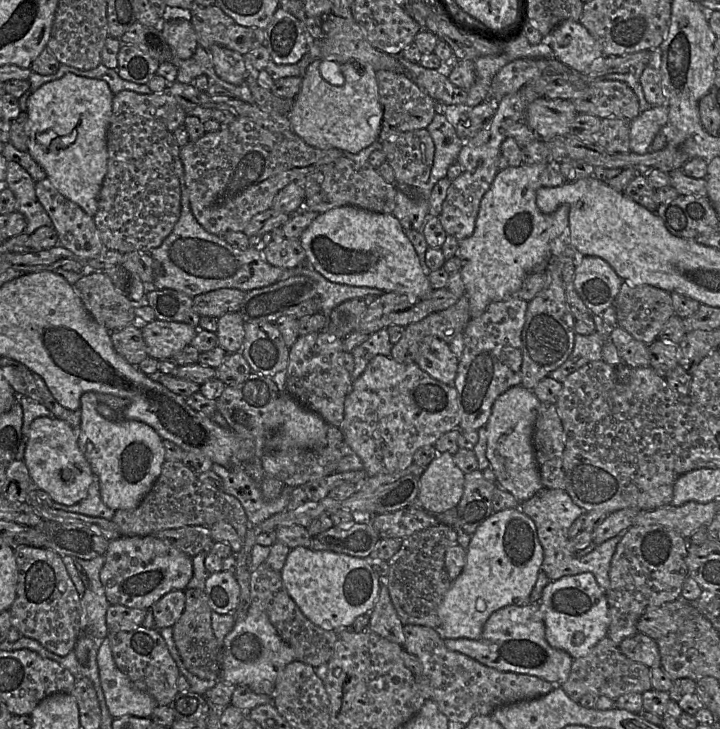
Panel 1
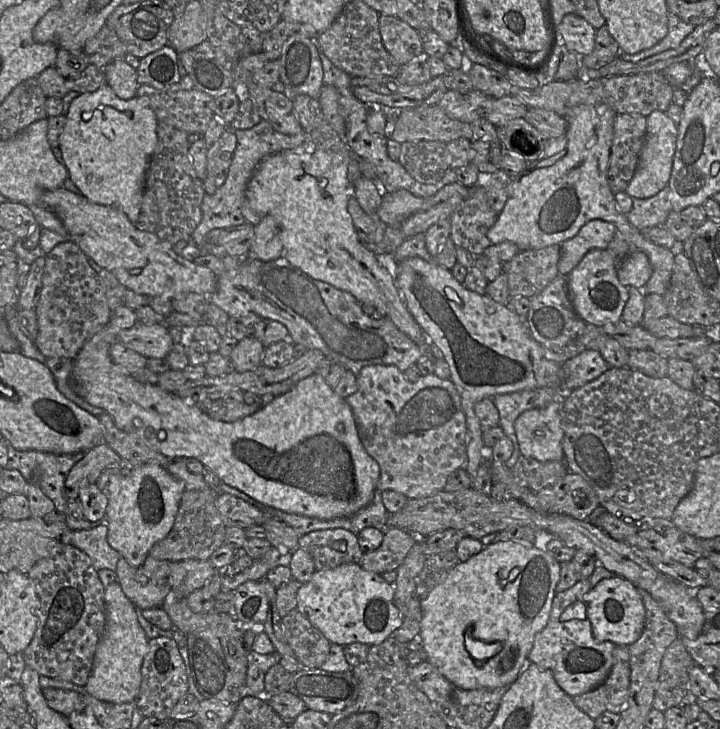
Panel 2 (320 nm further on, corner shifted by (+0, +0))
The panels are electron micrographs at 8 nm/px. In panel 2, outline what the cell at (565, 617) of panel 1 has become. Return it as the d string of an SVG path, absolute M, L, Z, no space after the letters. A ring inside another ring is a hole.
M620 576L602 579L584 596L584 603L596 640L609 641L616 646L629 646L641 637L646 610L638 588L629 580Z

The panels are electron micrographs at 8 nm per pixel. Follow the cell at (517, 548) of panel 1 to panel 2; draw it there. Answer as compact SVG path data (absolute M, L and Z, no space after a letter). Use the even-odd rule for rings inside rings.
M497 540L486 545L479 553L472 556L465 562L457 564L447 575L447 577L438 584L423 600L421 600L422 619L420 623L420 633L417 644L423 648L427 655L427 660L432 663L437 670L455 686L464 690L474 689L494 689L508 687L514 683L523 670L530 663L528 655L533 647L534 638L548 623L552 601L556 594L556 585L560 578L560 563L557 562L548 551L542 546L544 541L540 542L541 546L525 545L516 541ZM468 634L479 641L489 644L495 644L495 647L489 653L490 656L484 660L484 651L473 648L469 642Z

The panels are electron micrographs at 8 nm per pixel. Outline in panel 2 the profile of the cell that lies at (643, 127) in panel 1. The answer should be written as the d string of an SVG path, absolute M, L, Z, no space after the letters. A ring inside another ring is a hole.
M654 111L647 116L645 142L637 169L626 188L632 198L650 198L668 185L676 150L678 126L666 112Z

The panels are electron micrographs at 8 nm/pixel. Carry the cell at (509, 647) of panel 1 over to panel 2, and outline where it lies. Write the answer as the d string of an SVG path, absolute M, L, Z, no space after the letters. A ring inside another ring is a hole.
M580 579L573 587L555 594L547 625L536 634L528 655L530 663L552 672L557 684L572 698L599 686L609 675L613 664L614 643L594 638L587 619L584 596L592 588L588 579Z

